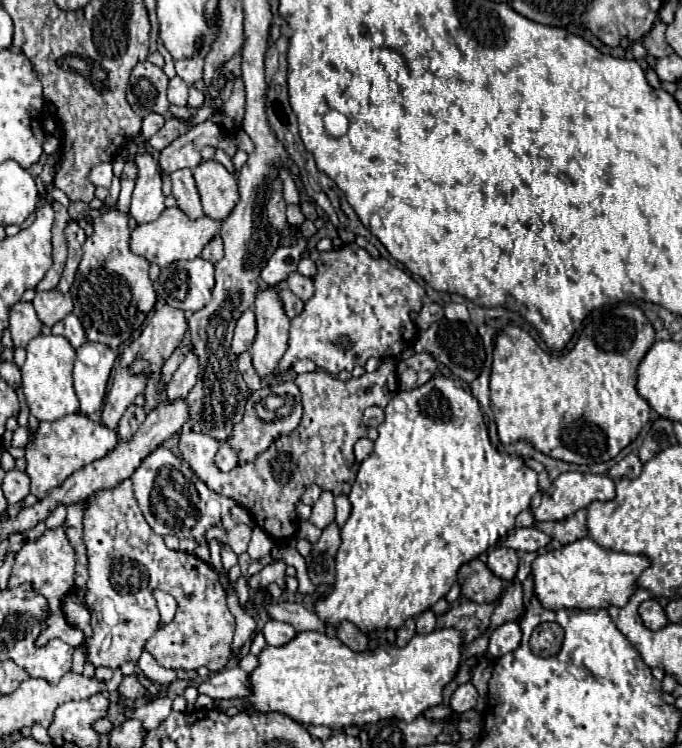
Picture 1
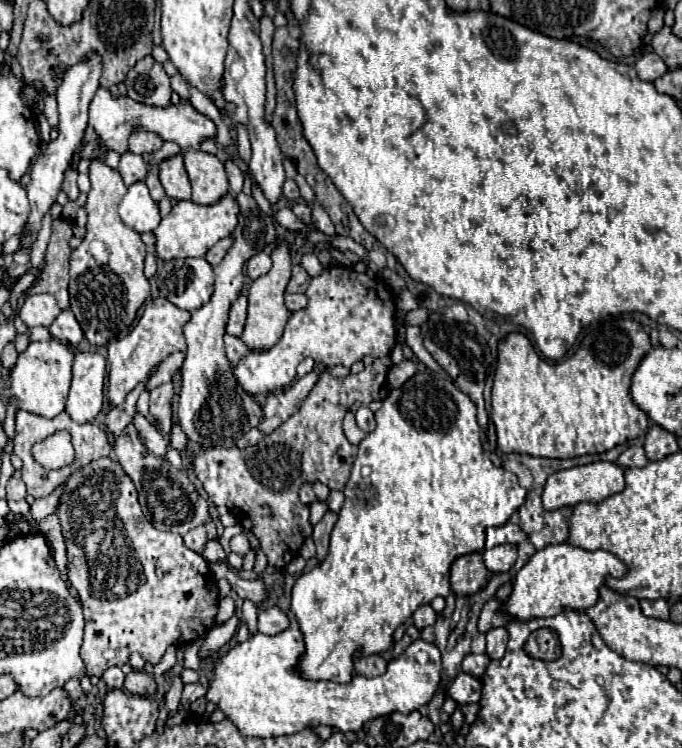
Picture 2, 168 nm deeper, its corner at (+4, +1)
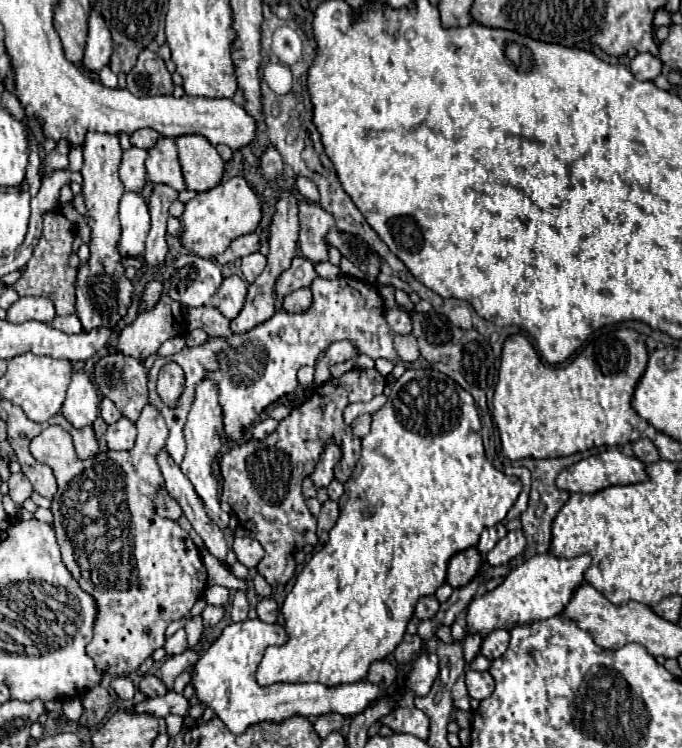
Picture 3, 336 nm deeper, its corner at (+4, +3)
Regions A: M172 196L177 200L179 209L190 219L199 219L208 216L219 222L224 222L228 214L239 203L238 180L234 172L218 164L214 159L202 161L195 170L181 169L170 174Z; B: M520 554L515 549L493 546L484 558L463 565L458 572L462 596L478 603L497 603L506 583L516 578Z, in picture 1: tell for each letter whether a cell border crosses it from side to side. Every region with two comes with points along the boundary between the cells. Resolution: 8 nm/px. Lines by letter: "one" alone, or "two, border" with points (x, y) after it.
A: two, border (192, 171), (192, 177), (205, 215)
B: two, border (484, 557), (485, 564), (505, 583)

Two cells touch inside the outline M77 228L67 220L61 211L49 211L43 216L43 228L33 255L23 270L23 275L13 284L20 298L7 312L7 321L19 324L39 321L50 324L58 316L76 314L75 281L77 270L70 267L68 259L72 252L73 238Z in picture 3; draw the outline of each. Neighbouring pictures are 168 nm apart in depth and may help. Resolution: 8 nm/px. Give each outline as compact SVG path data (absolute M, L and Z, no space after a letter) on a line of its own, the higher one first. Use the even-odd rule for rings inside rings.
M49 211L43 216L43 228L33 255L23 270L23 275L13 284L19 296L48 297L56 305L56 314L76 314L75 281L77 270L70 267L68 259L72 252L73 238L77 228L67 220L61 211Z
M20 296L7 312L7 321L19 324L26 321L39 321L50 324L56 317L56 305L48 297Z

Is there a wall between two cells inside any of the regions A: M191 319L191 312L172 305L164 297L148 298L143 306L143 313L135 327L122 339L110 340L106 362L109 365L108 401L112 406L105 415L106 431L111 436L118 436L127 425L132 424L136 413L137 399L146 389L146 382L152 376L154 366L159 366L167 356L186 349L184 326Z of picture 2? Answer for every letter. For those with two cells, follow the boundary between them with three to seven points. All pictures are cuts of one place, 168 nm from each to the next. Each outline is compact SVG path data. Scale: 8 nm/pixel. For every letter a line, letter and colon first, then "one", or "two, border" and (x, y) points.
A: two, border (145, 382), (139, 382), (124, 397), (121, 404), (112, 405)

